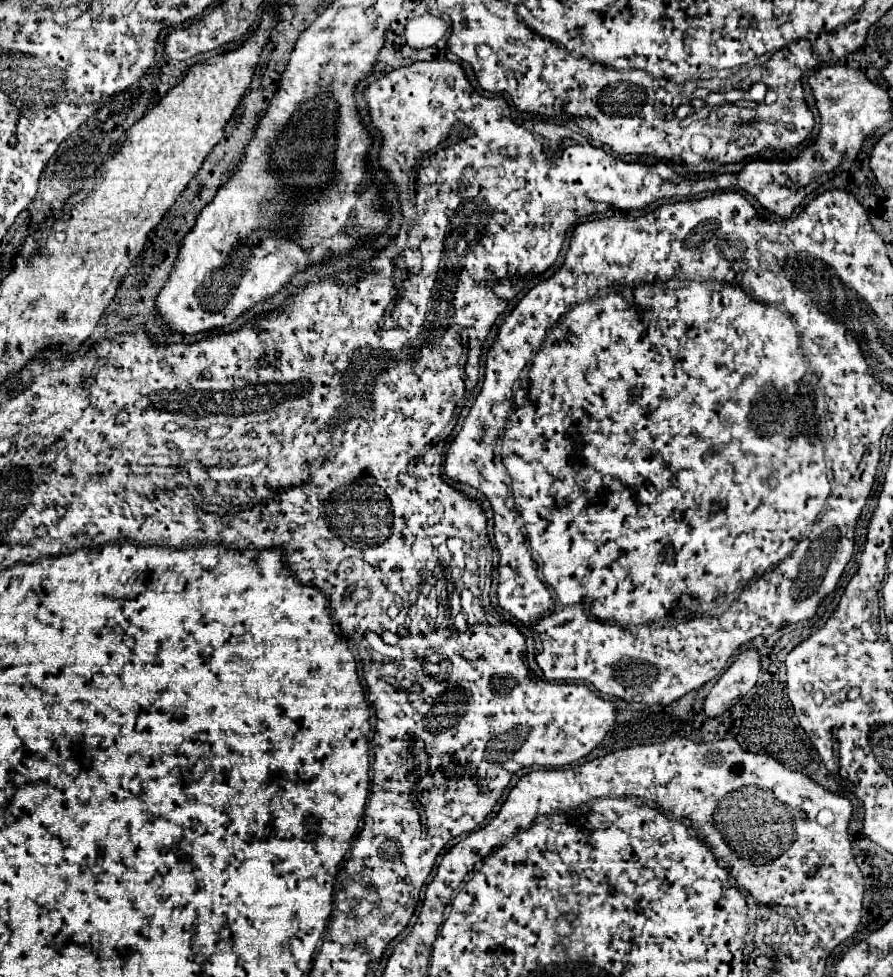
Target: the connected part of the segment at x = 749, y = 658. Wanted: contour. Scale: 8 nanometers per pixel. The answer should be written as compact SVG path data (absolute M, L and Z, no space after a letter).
M748 646L748 650L742 652L730 664L730 668L718 678L718 682L706 696L702 706L706 716L720 716L734 702L738 702L750 688L754 688L760 676L760 662L762 654L758 652L758 648Z

